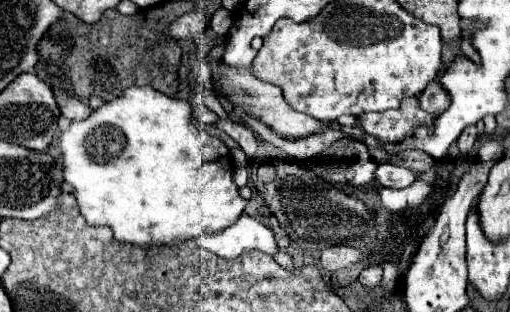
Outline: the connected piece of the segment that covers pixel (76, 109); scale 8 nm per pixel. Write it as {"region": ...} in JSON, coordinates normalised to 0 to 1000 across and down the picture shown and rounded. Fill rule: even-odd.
{"region":[[[137,314],[133,327],[129,327],[129,340],[122,340],[118,346],[122,353],[122,365],[133,378],[133,385],[165,385],[169,372],[176,372],[176,340],[173,333],[165,333],[165,327],[157,327],[153,314]]]}

